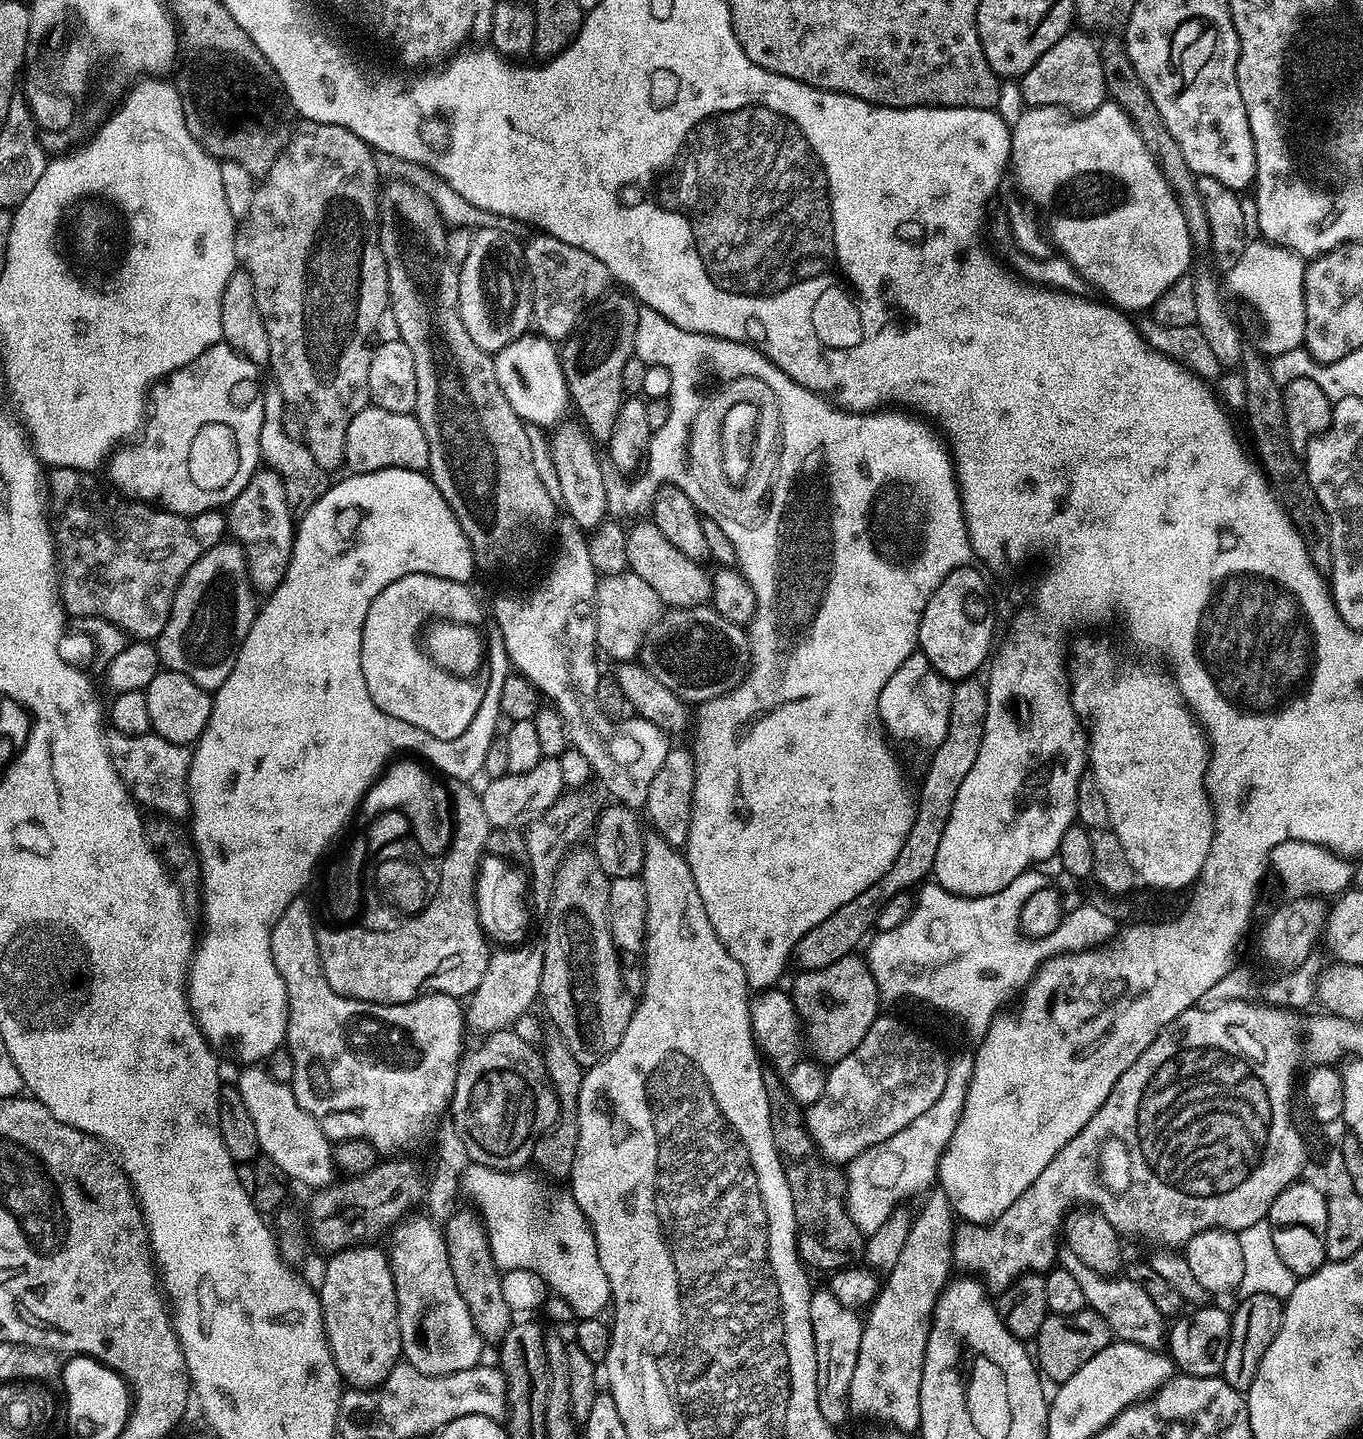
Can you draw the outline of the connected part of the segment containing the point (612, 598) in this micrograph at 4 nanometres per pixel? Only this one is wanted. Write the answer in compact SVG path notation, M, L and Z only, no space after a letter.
M631 570L619 576L603 577L596 585L597 649L603 655L605 652L612 662L635 661L665 612L666 606L658 594L654 594L652 587L646 586L646 582Z

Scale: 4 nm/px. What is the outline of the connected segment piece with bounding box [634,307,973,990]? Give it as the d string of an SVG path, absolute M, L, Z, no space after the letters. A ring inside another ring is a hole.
M641 307L640 317L638 318L638 334L634 338L634 346L636 347L634 355L639 358L644 364L651 366L653 369L665 368L668 371L668 382L666 382L666 392L680 392L684 396L686 392L686 398L690 398L690 406L694 406L694 398L696 397L696 388L700 388L703 384L708 384L708 380L716 380L716 376L736 376L736 372L744 372L745 374L751 374L751 376L760 376L760 380L768 380L768 384L772 384L772 389L775 391L777 397L778 413L783 417L785 428L784 441L786 441L786 454L784 460L780 460L780 480L776 480L776 500L772 500L772 516L768 516L768 520L764 520L764 528L736 528L736 524L720 524L722 531L728 538L730 542L733 543L734 550L737 551L737 562L738 571L741 576L746 580L752 576L752 568L764 568L764 572L756 572L756 576L768 576L768 584L772 584L772 588L768 588L768 584L764 584L764 588L754 589L754 598L756 599L756 615L753 617L752 628L755 629L756 637L753 635L750 640L750 647L752 649L752 663L750 665L751 674L745 676L743 683L737 686L733 692L727 692L724 696L719 696L713 700L705 700L699 705L700 714L698 716L698 732L696 734L696 748L694 747L694 755L696 758L696 782L695 782L695 796L692 799L692 818L690 820L690 834L688 835L688 843L686 845L686 859L690 870L694 874L694 886L698 886L698 894L702 897L702 906L706 906L706 918L710 918L710 926L714 926L714 934L718 934L720 939L720 947L725 948L726 951L734 958L734 962L738 962L738 966L742 966L742 970L746 974L748 979L748 987L752 990L760 990L765 987L764 980L772 980L768 982L776 982L776 979L784 972L784 967L787 966L788 960L790 964L790 957L795 953L796 944L802 938L804 934L814 926L818 926L818 922L822 922L826 918L830 918L830 914L834 914L834 910L838 910L838 906L842 906L846 902L850 902L850 898L854 898L858 894L862 894L862 890L866 890L870 886L874 886L878 882L878 878L882 878L882 874L886 874L886 870L890 870L890 866L894 866L894 858L898 858L898 850L902 850L902 842L906 842L906 834L910 834L910 826L912 825L912 819L916 813L914 807L913 797L909 797L904 794L904 786L900 778L899 768L892 762L891 756L888 754L888 748L886 745L880 741L880 736L882 737L882 728L879 723L874 722L874 710L878 706L878 698L882 694L882 686L886 686L886 682L890 680L890 674L894 674L894 670L898 670L898 666L902 666L902 662L906 658L910 658L914 651L914 638L918 634L918 626L920 625L920 619L922 614L926 610L926 602L930 602L930 598L934 594L934 590L938 590L938 586L942 586L942 582L945 578L950 575L954 570L965 567L973 559L972 554L972 542L968 537L968 526L964 521L964 507L961 504L961 493L960 486L958 483L957 475L954 469L954 460L950 455L949 449L946 447L944 449L944 444L942 441L936 437L936 432L928 424L923 424L920 420L915 420L912 416L907 416L904 412L884 412L888 410L876 410L871 414L857 414L854 412L846 412L842 408L837 408L831 400L820 395L819 392L811 392L806 390L806 386L802 386L798 382L794 382L794 378L790 378L785 374L782 369L778 366L774 366L774 362L770 362L770 358L766 358L762 355L756 348L751 348L748 344L743 344L742 342L734 342L733 340L727 340L726 338L718 338L717 336L707 336L706 334L698 334L697 332L691 332L690 330L682 330L682 326L674 326L674 322L670 322L666 318L662 318L662 314L658 314L658 310L653 308ZM892 476L904 476L905 480L919 480L925 483L925 496L930 498L930 511L931 511L931 523L928 527L928 540L927 547L924 548L923 557L916 564L915 567L911 567L911 571L896 571L894 568L888 567L888 564L880 563L880 560L876 559L876 556L872 555L872 549L868 547L868 539L863 536L863 531L866 530L866 522L862 517L866 515L865 509L867 509L874 502L874 494L879 492L884 485L885 481L889 480ZM776 640L780 644L784 644L784 648L776 648ZM768 660L773 660L778 667L784 668L787 664L792 664L792 696L793 700L790 698L785 698L786 694L783 692L783 688L780 686L772 687L772 704L782 704L782 707L776 708L776 712L772 712L772 716L769 719L756 725L756 728L748 730L748 716L752 712L756 712L756 692L760 688L760 677L765 675L766 669L764 668L768 664Z

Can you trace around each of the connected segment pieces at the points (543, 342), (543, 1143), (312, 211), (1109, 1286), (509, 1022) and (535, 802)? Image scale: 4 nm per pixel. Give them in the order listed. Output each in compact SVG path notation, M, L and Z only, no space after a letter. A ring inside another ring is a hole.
M541 334L520 336L495 353L494 363L498 386L502 386L506 402L514 406L514 414L518 414L525 425L548 428L563 418L564 411L569 411L568 387L562 374L560 353L551 339Z
M553 1038L548 1044L548 1049L543 1049L544 1065L546 1074L556 1091L556 1097L560 1103L560 1119L549 1135L543 1136L534 1146L531 1163L536 1164L536 1168L544 1176L549 1176L552 1180L567 1181L572 1174L574 1166L574 1154L578 1150L578 1122L576 1121L576 1103L578 1094L582 1090L582 1078L585 1069L570 1054L570 1050L564 1041Z
M309 123L295 133L288 141L288 147L280 153L272 169L268 171L263 182L254 194L254 206L250 206L250 214L239 221L236 229L236 258L239 267L250 274L250 282L254 282L254 294L258 298L258 310L262 314L262 322L266 326L266 338L270 338L270 358L267 367L272 368L271 376L284 396L285 405L292 408L304 419L302 439L308 445L310 454L314 454L314 462L322 466L326 473L335 473L335 468L345 467L346 430L350 422L354 422L354 414L369 407L368 375L370 374L370 358L372 357L373 340L378 318L389 311L388 275L386 262L380 245L380 219L378 218L378 183L376 184L376 160L373 149L368 147L358 134L333 124Z
M1067 1246L1059 1249L1058 1264L1074 1274L1078 1286L1082 1286L1082 1294L1086 1294L1087 1307L1106 1318L1116 1340L1154 1349L1159 1349L1165 1343L1166 1317L1154 1307L1154 1302L1150 1302L1146 1290L1142 1290L1138 1282L1130 1282L1124 1274L1107 1276L1105 1273L1090 1270L1090 1266L1086 1266L1086 1262L1082 1262L1082 1258L1078 1258L1078 1254L1071 1252Z
M521 943L519 946L504 946L501 952L493 951L488 957L486 974L478 982L466 1004L466 1028L469 1033L503 1032L511 1029L521 1018L529 1015L528 1007L537 1003L540 995L543 943ZM469 1003L469 1004L468 1004ZM528 1012L528 1013L527 1013Z
M556 758L542 759L538 766L534 766L534 770L507 774L496 780L489 779L485 784L480 792L480 801L492 828L527 829L529 824L544 816L546 810L550 810L550 806L554 806L554 802L566 791L562 782L562 766Z

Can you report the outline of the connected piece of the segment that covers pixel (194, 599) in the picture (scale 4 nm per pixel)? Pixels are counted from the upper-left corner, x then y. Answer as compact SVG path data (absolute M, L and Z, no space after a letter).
M239 542L228 543L214 545L201 554L198 562L194 562L194 566L190 566L190 570L184 575L174 594L170 618L162 634L154 641L161 665L167 671L186 674L186 678L209 690L220 688L222 682L230 678L230 670L234 670L242 642L246 642L250 626L258 611L258 599L256 600L258 592L248 575L248 558L244 553L244 546Z

